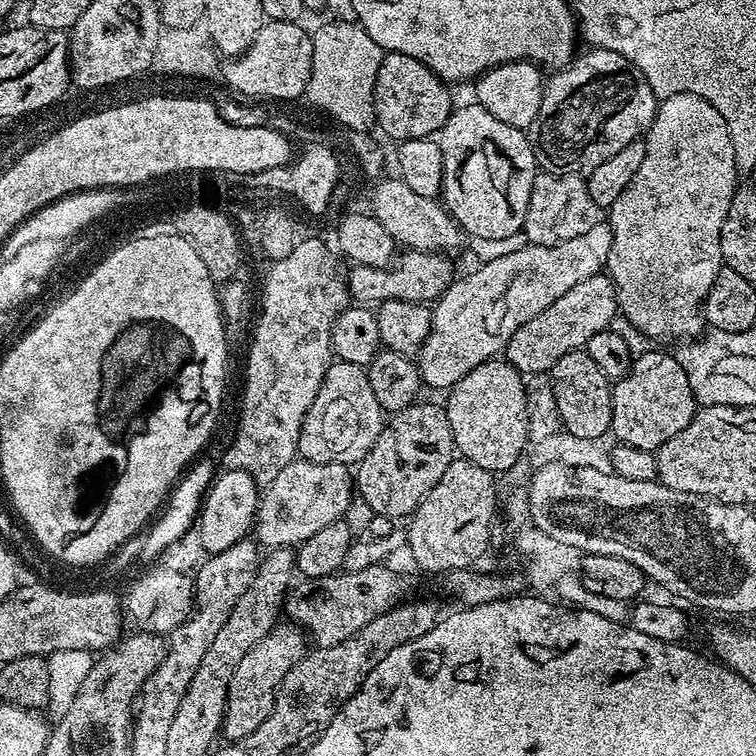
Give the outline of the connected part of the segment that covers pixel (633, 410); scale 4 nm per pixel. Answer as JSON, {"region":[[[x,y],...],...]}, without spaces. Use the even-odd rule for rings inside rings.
{"region":[[[671,351],[641,352],[633,359],[632,369],[612,385],[611,435],[621,444],[629,444],[655,453],[674,434],[686,430],[696,417],[698,405],[694,390],[690,390],[690,378],[676,361]]]}

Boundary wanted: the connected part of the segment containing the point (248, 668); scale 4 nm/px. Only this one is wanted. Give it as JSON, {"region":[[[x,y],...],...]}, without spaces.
{"region":[[[292,622],[277,623],[270,634],[266,634],[238,662],[238,667],[231,675],[227,686],[227,702],[224,707],[223,735],[229,741],[241,740],[252,733],[270,716],[276,701],[276,689],[280,687],[282,679],[293,669],[298,661],[307,655],[308,640],[299,625]]]}

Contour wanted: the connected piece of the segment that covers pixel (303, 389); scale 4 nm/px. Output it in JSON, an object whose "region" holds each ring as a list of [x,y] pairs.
{"region":[[[297,239],[296,245],[286,258],[273,263],[268,272],[268,277],[264,280],[264,300],[258,304],[258,319],[254,324],[254,331],[250,336],[250,347],[246,352],[246,361],[248,360],[248,377],[244,380],[244,405],[240,408],[240,429],[236,432],[236,441],[228,448],[228,453],[222,458],[222,464],[225,469],[241,468],[246,470],[246,474],[250,474],[256,479],[257,485],[267,486],[271,480],[278,478],[278,470],[282,470],[282,466],[286,466],[292,460],[297,459],[296,443],[300,437],[302,430],[302,422],[306,418],[306,410],[310,410],[310,402],[314,402],[314,398],[318,394],[318,390],[322,386],[322,382],[326,378],[326,372],[330,365],[334,362],[334,353],[332,351],[332,327],[334,322],[344,312],[345,308],[350,304],[350,293],[348,290],[348,282],[345,273],[340,273],[340,268],[336,265],[334,257],[328,253],[328,248],[320,240],[304,240]]]}

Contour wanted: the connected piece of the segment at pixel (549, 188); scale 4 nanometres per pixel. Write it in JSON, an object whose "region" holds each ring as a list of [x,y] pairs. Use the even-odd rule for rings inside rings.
{"region":[[[537,171],[522,229],[527,243],[558,246],[562,242],[570,242],[570,238],[578,238],[578,234],[586,234],[590,226],[601,223],[601,220],[602,209],[596,205],[594,198],[590,198],[585,177]]]}

